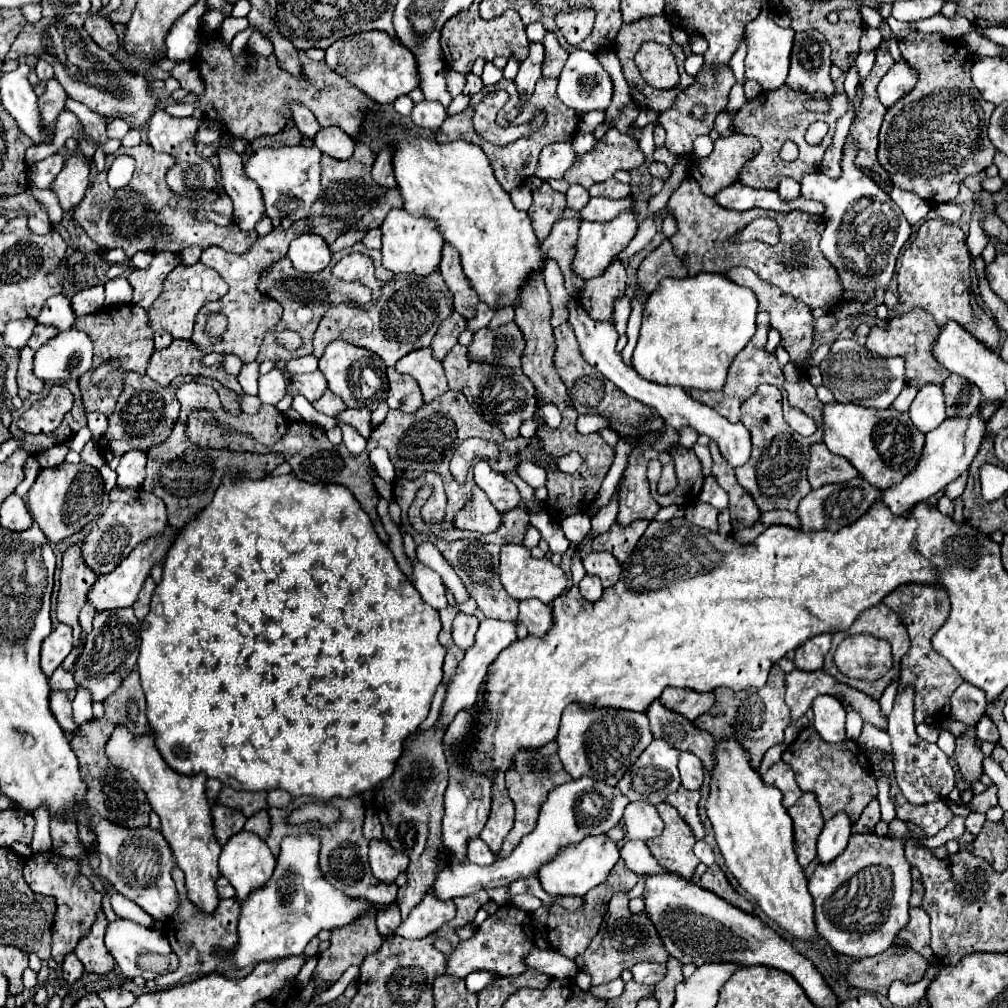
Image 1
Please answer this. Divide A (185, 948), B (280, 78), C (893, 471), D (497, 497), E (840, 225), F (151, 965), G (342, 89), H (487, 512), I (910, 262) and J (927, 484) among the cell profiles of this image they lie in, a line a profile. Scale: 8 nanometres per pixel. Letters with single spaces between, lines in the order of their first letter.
A
B G
C
D
E
F
H
I
J

